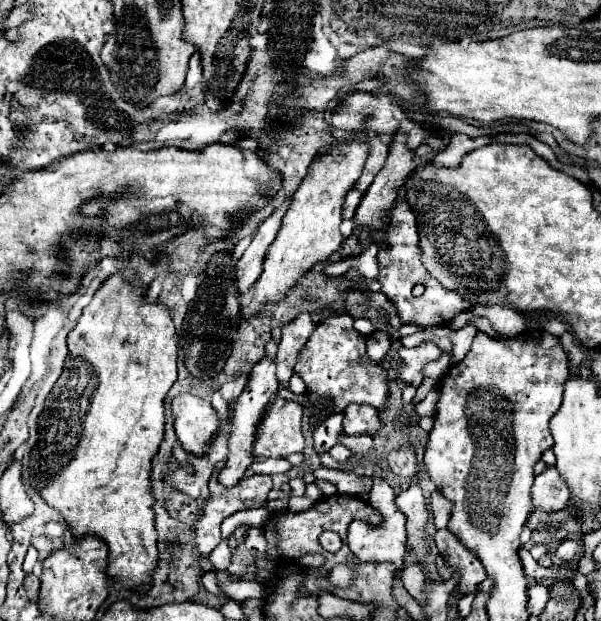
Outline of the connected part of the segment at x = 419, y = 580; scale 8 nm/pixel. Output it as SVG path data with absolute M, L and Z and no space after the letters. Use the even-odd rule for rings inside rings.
M414 564L401 572L401 579L409 594L421 605L425 605L425 593L423 586L426 582L426 577L423 567L420 564Z

